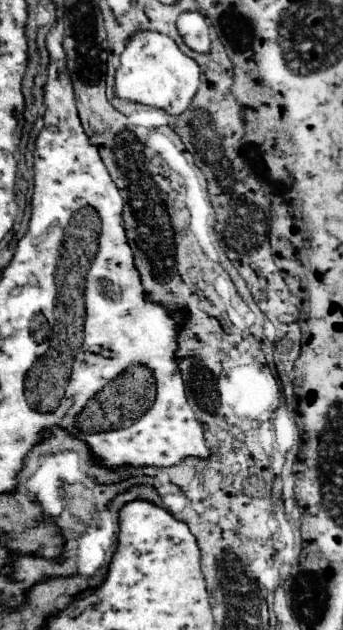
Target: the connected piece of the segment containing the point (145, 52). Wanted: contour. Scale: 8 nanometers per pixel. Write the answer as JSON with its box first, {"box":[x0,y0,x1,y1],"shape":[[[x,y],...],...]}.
{"box":[114,31,200,115],"shape":[[[139,31],[128,39],[128,45],[120,55],[114,95],[124,101],[162,109],[170,115],[180,115],[190,107],[190,101],[198,91],[198,75],[200,69],[196,61],[186,57],[170,37],[155,31]]]}

